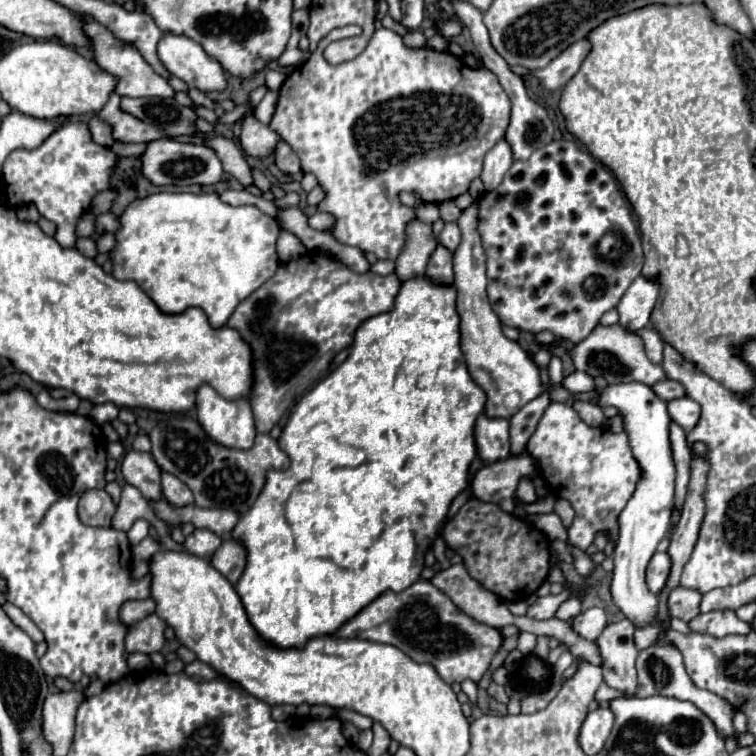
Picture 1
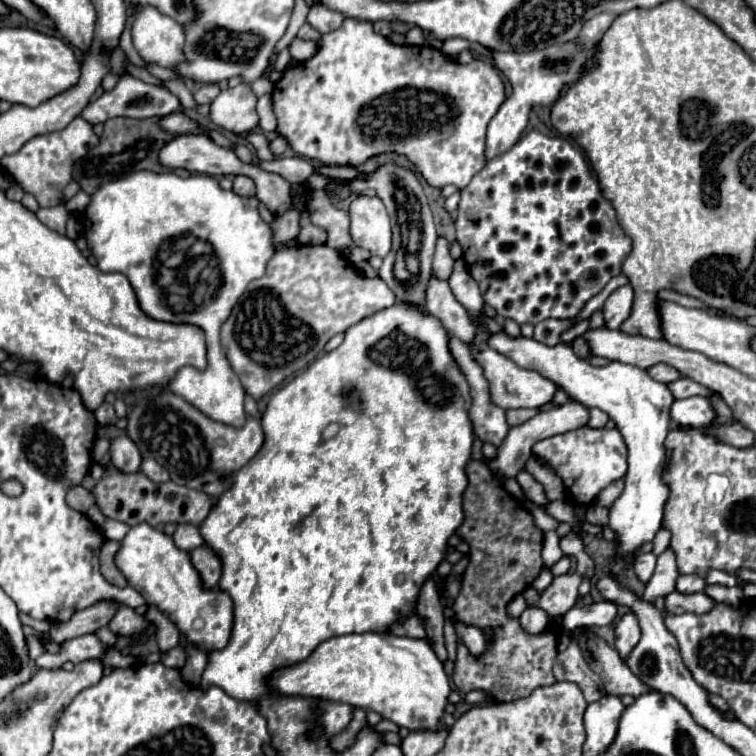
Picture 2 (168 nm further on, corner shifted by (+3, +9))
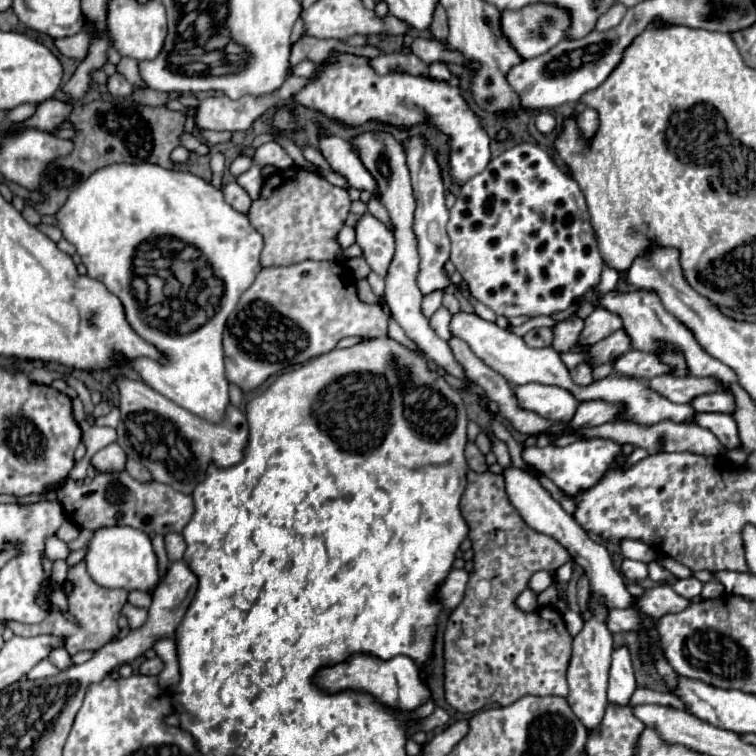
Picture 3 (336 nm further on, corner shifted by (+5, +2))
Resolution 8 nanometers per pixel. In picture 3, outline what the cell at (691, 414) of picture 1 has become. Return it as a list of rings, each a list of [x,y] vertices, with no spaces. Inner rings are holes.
[[[694,413],[692,419],[696,425],[710,429],[722,443],[726,449],[734,449],[740,445],[738,439],[738,429],[736,429],[736,421],[732,419],[732,415],[710,415],[710,413]]]

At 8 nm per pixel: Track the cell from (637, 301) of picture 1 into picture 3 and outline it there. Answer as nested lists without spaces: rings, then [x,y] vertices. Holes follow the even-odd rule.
[[[596,307],[592,311],[592,315],[586,317],[584,323],[586,325],[584,325],[584,331],[580,335],[580,343],[594,345],[600,339],[608,337],[610,333],[614,333],[616,329],[620,329],[622,327],[622,317],[614,315],[612,311],[606,311],[604,307]]]

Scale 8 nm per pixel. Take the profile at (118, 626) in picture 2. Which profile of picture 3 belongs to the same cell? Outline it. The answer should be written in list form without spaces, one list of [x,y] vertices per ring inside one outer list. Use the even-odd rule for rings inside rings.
[[[80,561],[78,565],[74,565],[68,571],[68,579],[74,581],[74,591],[68,597],[68,615],[64,617],[62,613],[50,613],[40,625],[24,625],[18,621],[8,621],[6,625],[14,631],[14,635],[20,637],[34,637],[34,635],[62,635],[66,637],[66,649],[70,655],[76,655],[78,651],[98,651],[100,647],[104,647],[108,641],[112,641],[118,633],[118,617],[120,617],[120,609],[128,599],[128,591],[126,589],[106,589],[106,587],[98,587],[98,583],[94,583],[94,579],[90,579],[88,571],[86,571],[86,561]]]

